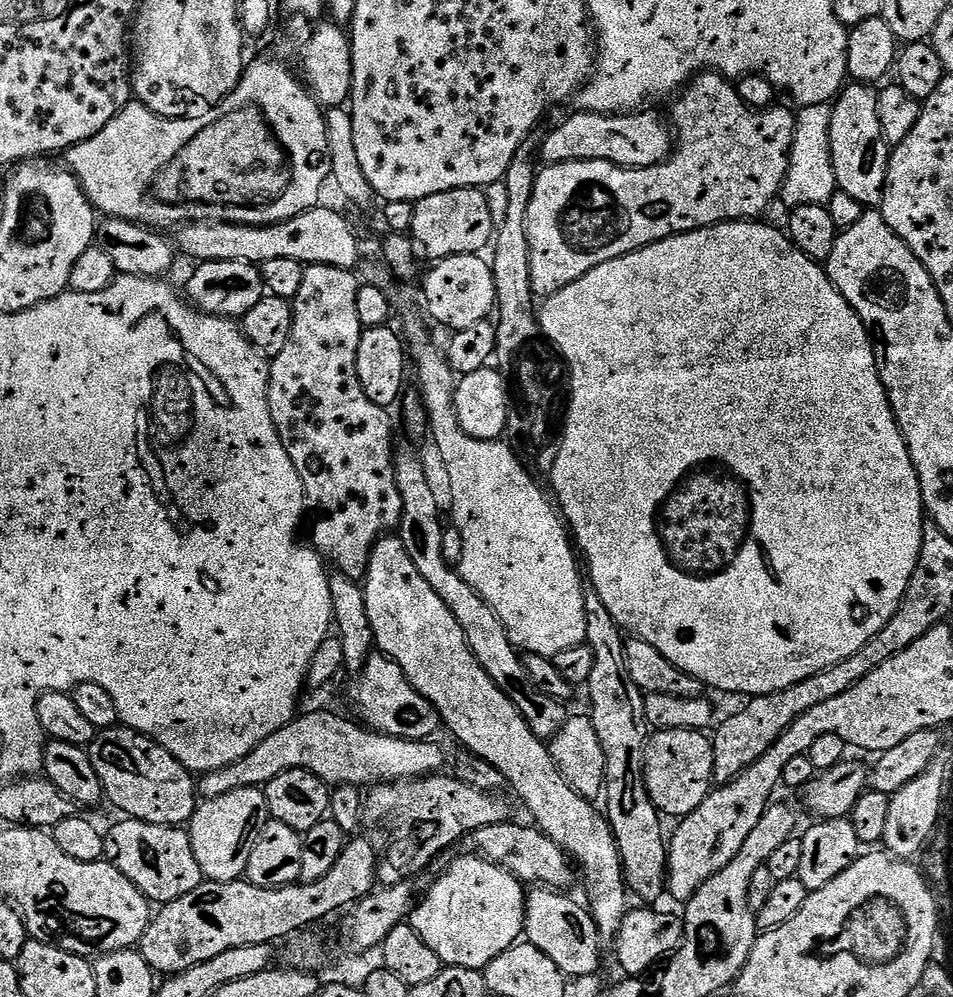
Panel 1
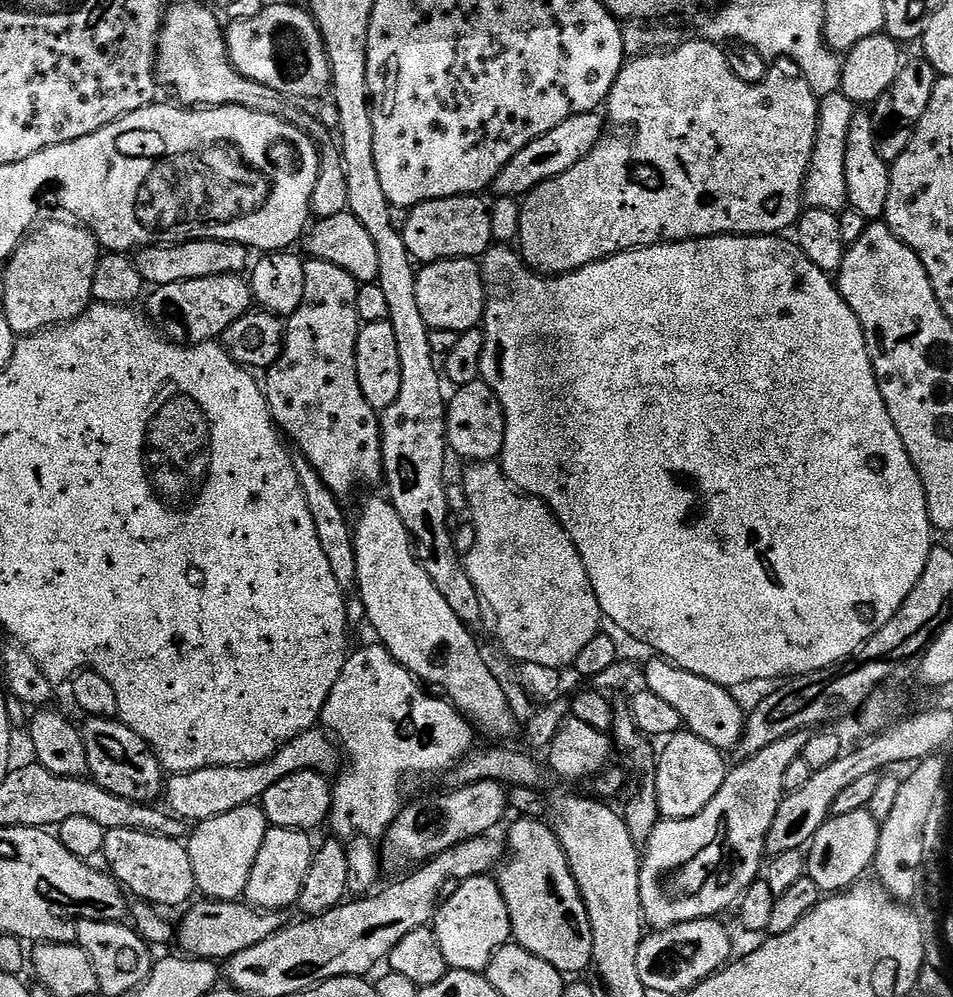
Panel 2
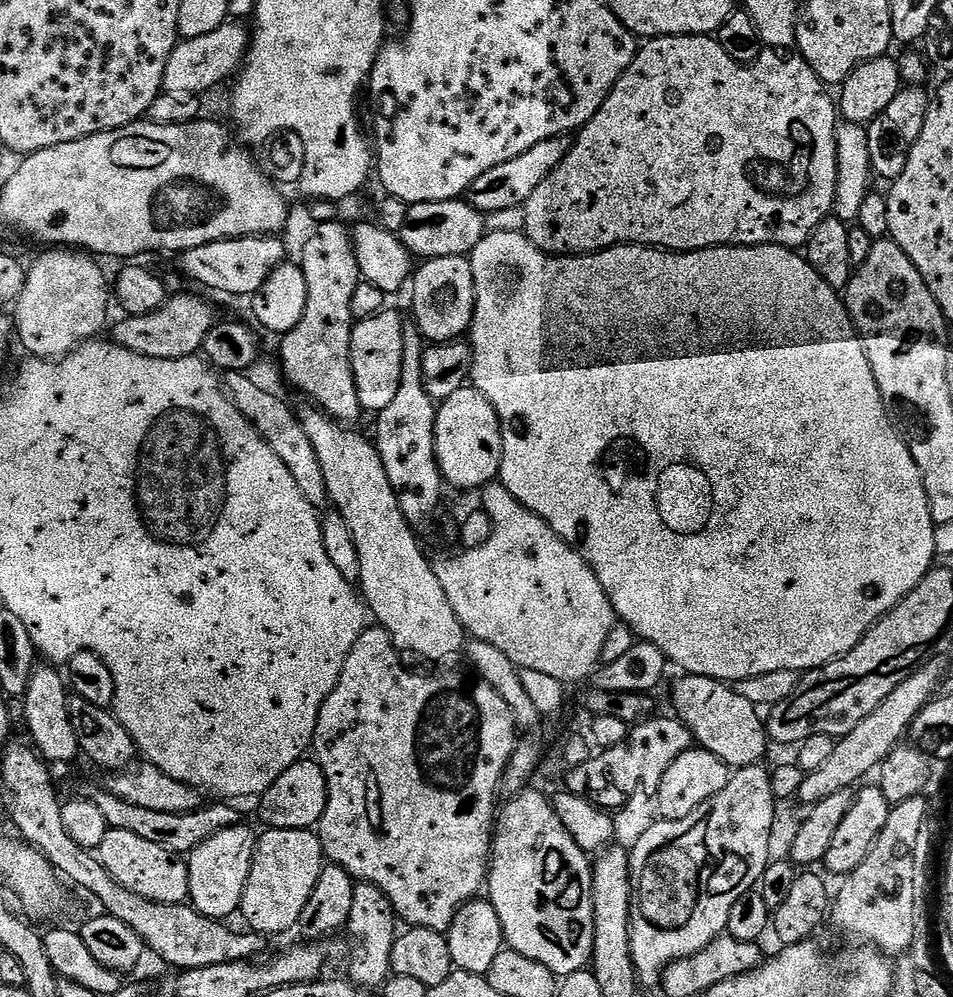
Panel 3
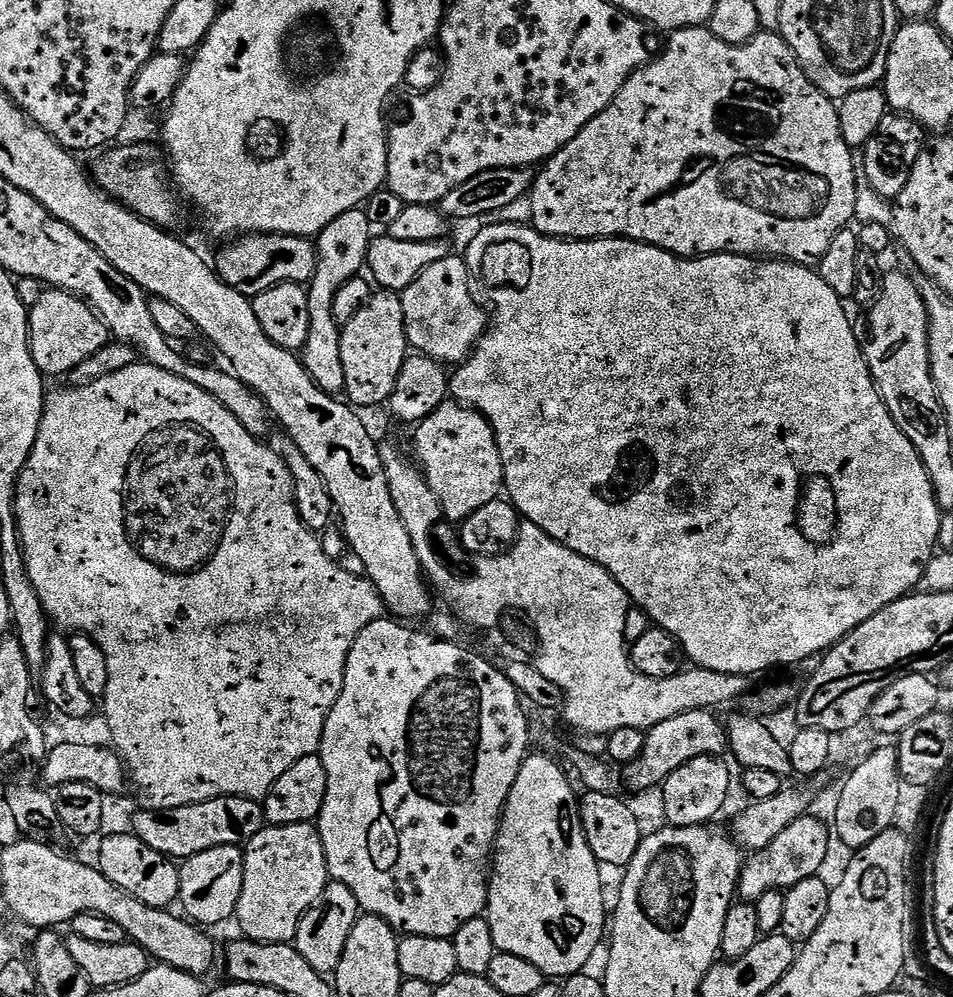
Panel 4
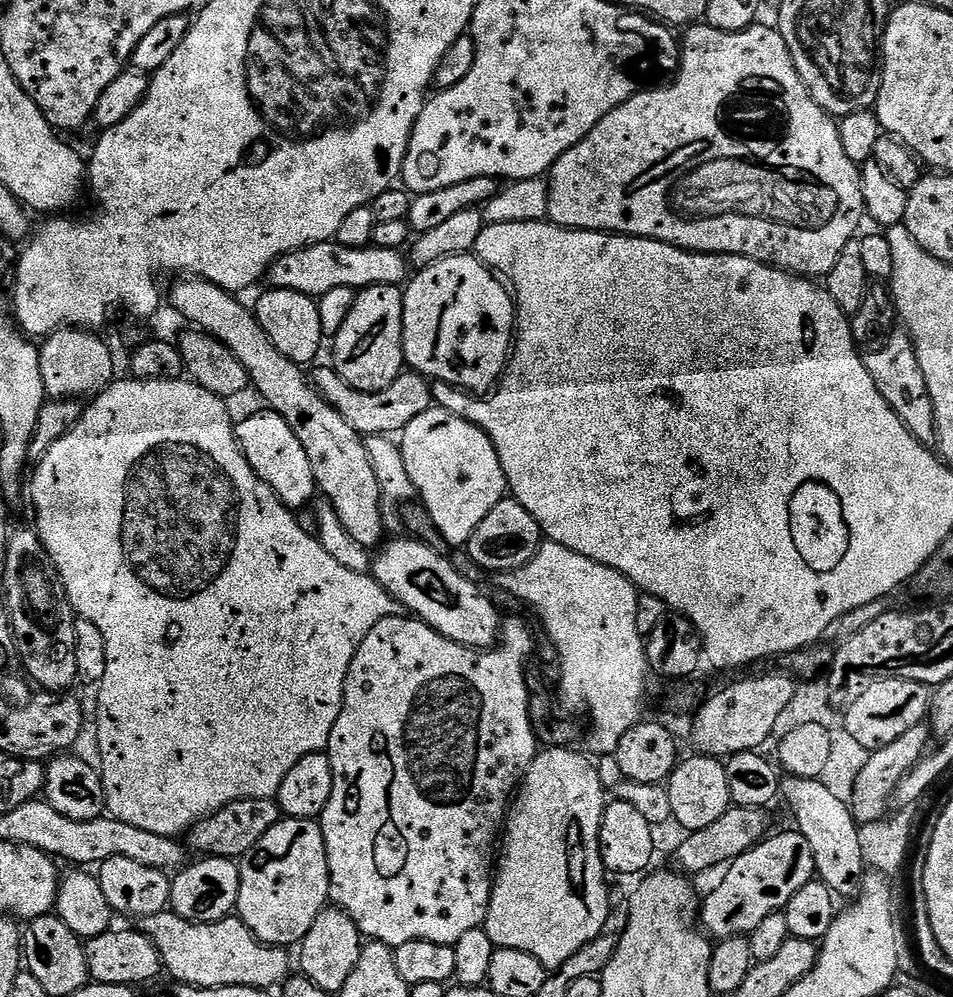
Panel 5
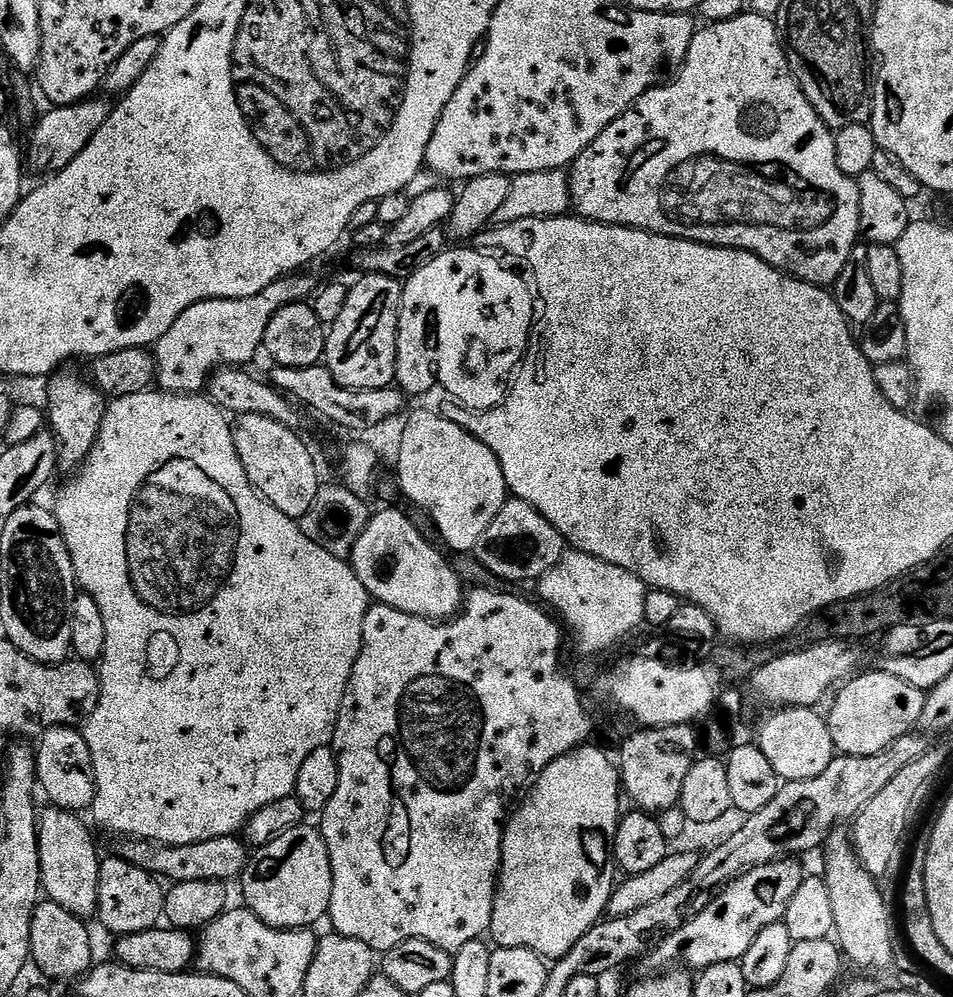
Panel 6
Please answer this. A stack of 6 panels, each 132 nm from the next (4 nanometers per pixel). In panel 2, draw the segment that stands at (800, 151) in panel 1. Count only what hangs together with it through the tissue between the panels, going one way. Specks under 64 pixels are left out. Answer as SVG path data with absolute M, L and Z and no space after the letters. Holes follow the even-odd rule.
M841 91L819 97L819 101L818 134L804 183L804 204L810 208L830 210L839 214L849 207L846 186L846 138L850 138L850 122L854 122L858 108Z

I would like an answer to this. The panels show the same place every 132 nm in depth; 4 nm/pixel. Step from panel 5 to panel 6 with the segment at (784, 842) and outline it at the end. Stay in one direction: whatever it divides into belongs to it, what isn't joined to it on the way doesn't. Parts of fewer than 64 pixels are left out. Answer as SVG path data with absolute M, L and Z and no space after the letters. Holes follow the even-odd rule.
M792 858L775 860L766 866L758 866L749 872L743 872L735 880L728 881L723 888L713 895L711 902L706 905L699 914L692 920L687 920L678 930L669 932L665 940L661 940L646 957L646 963L652 970L672 970L677 966L685 969L703 970L714 966L718 962L741 961L744 959L746 950L766 926L779 924L786 914L786 906L790 906L790 898L794 898L794 890L798 890L802 879L802 871L796 865L797 861Z

